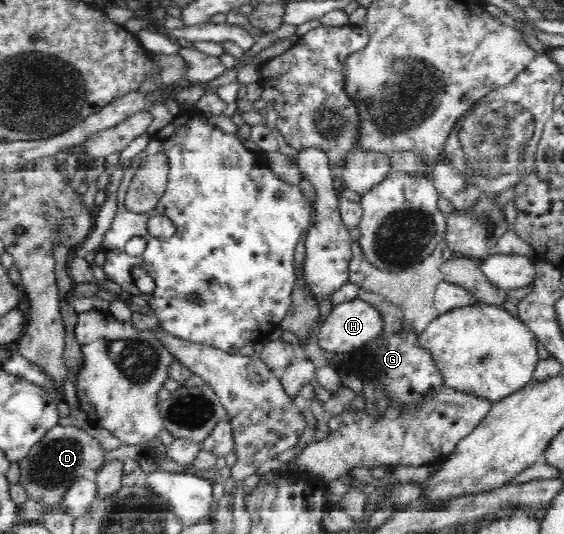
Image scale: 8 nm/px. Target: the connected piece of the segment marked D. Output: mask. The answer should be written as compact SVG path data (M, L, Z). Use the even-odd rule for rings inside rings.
M73 425L53 426L27 454L27 458L19 460L22 473L19 484L21 484L29 499L42 500L43 508L47 505L59 506L65 492L76 482L83 478L87 472L98 471L103 466L105 449L83 429Z

